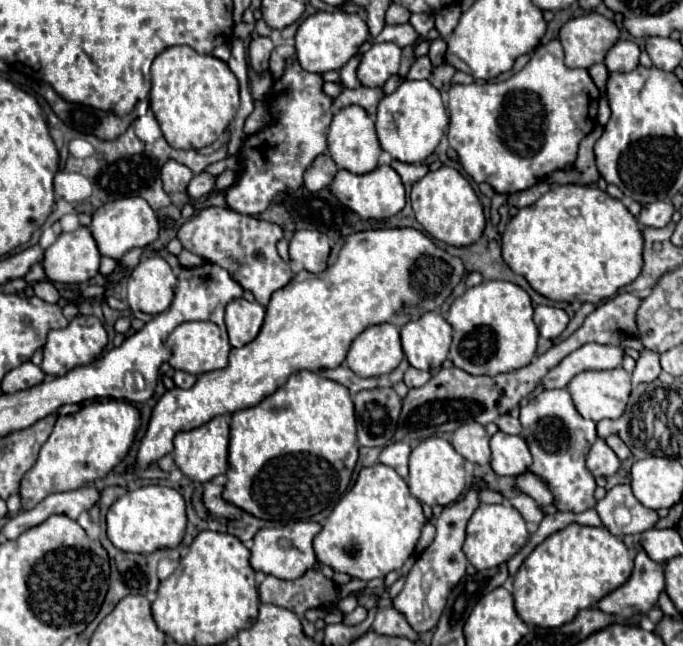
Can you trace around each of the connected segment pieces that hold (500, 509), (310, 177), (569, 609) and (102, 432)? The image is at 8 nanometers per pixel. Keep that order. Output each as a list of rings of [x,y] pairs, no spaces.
[[[480,505],[468,521],[464,553],[478,571],[490,569],[516,555],[526,545],[528,535],[530,533],[526,529],[522,515],[512,505]]]
[[[318,155],[314,161],[312,161],[312,165],[304,171],[304,187],[308,189],[308,191],[320,191],[320,189],[324,189],[326,185],[330,185],[332,183],[332,179],[334,179],[334,175],[336,175],[336,171],[338,171],[338,167],[336,167],[336,163],[328,157],[328,155]]]
[[[572,523],[552,533],[526,557],[514,577],[514,605],[522,621],[538,627],[560,627],[574,619],[580,609],[592,607],[604,595],[620,587],[632,573],[632,557],[606,527]]]
[[[120,399],[88,401],[78,413],[58,417],[48,441],[38,453],[36,463],[20,483],[22,509],[28,511],[36,507],[50,493],[78,489],[106,477],[128,455],[140,425],[140,411],[132,403]]]

